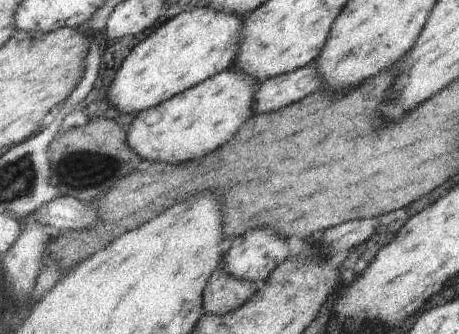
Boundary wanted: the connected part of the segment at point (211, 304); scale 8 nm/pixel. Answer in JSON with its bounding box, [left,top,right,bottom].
[203,269,258,315]

